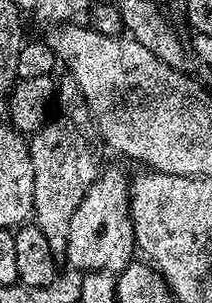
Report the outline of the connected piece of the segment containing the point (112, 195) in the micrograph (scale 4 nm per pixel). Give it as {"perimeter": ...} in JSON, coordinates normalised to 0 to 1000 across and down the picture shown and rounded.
{"perimeter":[[[491,558],[415,614],[363,700],[325,726],[325,792],[307,861],[368,898],[495,891],[557,908],[642,848],[637,769],[618,736],[608,587],[561,561]]]}

